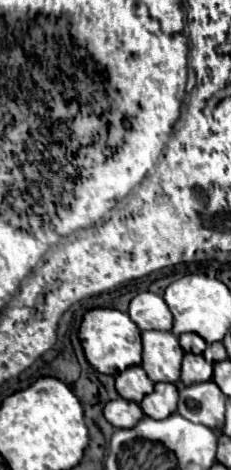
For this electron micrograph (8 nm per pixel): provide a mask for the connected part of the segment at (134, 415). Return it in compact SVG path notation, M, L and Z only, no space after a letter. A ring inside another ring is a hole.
M127 399L109 401L105 405L103 413L105 413L105 419L117 429L131 429L131 427L135 427L135 423L139 423L139 419L143 419L141 407Z

